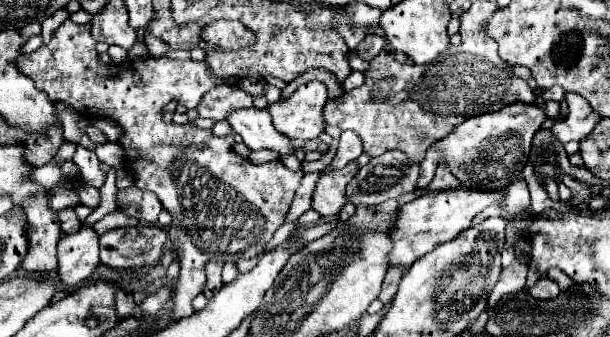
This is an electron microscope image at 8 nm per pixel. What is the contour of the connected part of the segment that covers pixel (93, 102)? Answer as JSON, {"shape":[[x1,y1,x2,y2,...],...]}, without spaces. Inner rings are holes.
{"shape":[[65,19,51,35,47,45,41,45,33,53,17,57,17,69,31,77,39,91,45,91,51,101,63,101,83,117,109,117,123,127,119,143,125,149,127,165,135,175,135,185,155,193,163,207,171,213,173,221,169,227,169,237,175,247,181,271,175,281,173,295,173,317,181,319,193,314,191,301,199,295,199,289,205,289,207,275,205,265,215,259,211,253,223,253,223,259,253,259,265,251,273,233,285,223,287,211,303,177,303,171,289,171,279,159,263,165,253,165,249,159,243,159,231,151,235,139,227,135,223,139,213,137,209,129,199,129,193,125,175,125,165,123,161,109,175,101,193,109,199,105,201,97,209,93,215,85,229,85,225,79,219,79,209,69,207,61,177,61,169,57,143,57,125,63,103,63,96,50,96,41,91,37,91,25,79,25,71,19]]}

